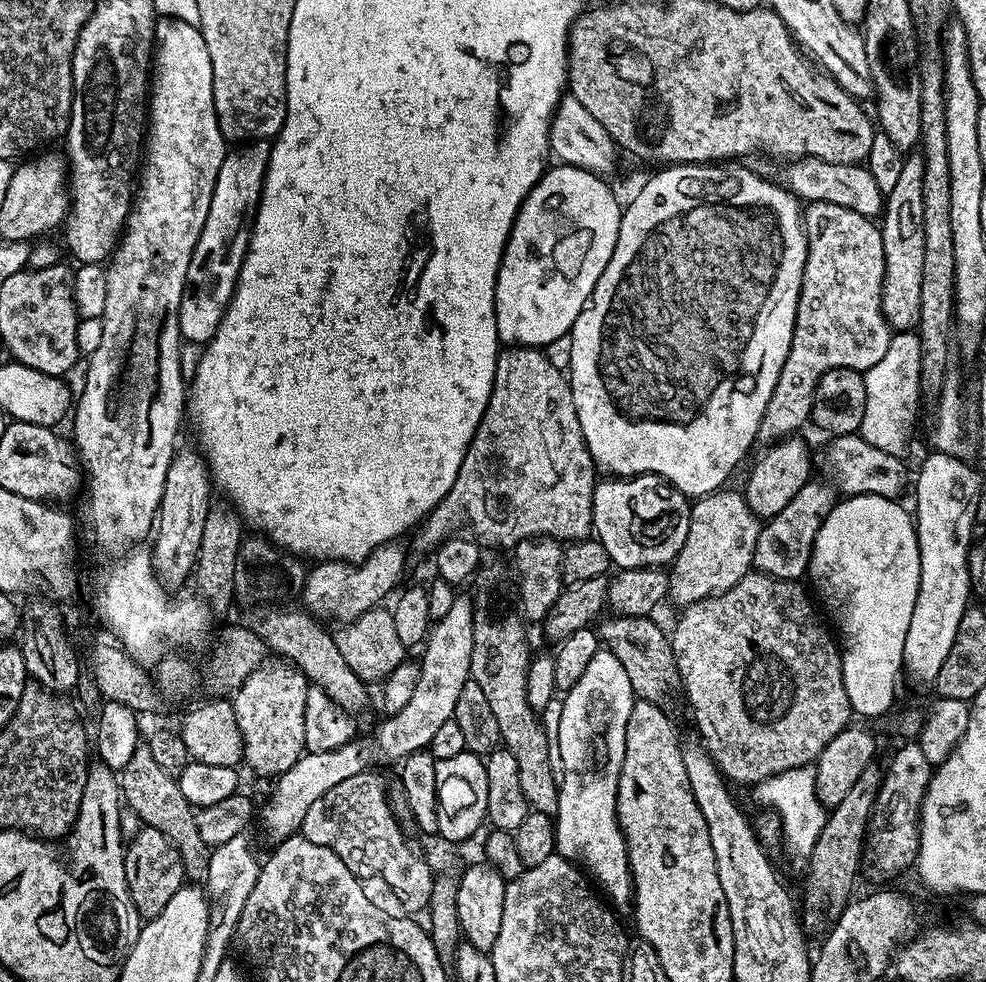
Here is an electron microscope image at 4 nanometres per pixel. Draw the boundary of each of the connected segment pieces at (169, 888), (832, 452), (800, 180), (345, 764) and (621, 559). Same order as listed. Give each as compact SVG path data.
M140 826L136 834L127 841L124 849L124 865L126 866L126 886L141 917L151 918L159 914L162 906L166 906L166 902L174 898L178 889L185 887L186 877L182 858L170 842L170 838L162 834L162 830Z
M858 434L833 436L827 442L828 449L824 452L824 464L829 472L827 475L845 497L881 496L887 500L899 501L900 495L909 491L910 474L908 478L908 468L901 457L886 454L886 450L878 450L878 446L870 446L870 442Z
M803 156L800 160L787 161L783 167L778 176L779 183L801 202L808 204L830 202L834 206L846 206L854 210L854 214L862 214L869 218L879 217L884 211L886 194L878 190L878 182L874 182L874 174L870 174L870 170L863 163L839 164Z
M459 593L450 609L447 610L444 618L435 621L426 638L423 650L424 654L420 657L419 678L415 683L413 697L403 706L402 710L391 713L386 720L379 726L374 738L362 736L352 739L348 743L334 748L334 750L324 750L318 752L306 752L294 766L281 774L275 779L275 784L268 802L265 804L261 814L262 830L265 836L271 841L271 845L280 844L288 837L297 835L302 829L306 818L306 813L310 810L310 806L322 798L326 791L332 790L334 786L338 786L339 782L354 777L364 771L369 771L374 762L386 762L388 760L403 761L405 757L411 753L423 751L427 749L434 738L436 731L444 722L453 719L456 713L458 695L462 692L463 686L468 679L471 679L470 659L474 648L474 620L473 606L475 601L468 593Z
M645 474L627 478L604 478L592 491L592 527L595 539L606 546L617 569L659 568L671 565L686 542L692 504L674 485Z

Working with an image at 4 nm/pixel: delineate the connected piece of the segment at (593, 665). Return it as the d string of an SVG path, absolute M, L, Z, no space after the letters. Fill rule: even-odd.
M601 650L594 654L582 678L574 682L574 686L563 699L564 705L560 708L560 721L556 724L556 732L554 728L554 752L562 769L558 810L554 817L556 850L562 858L572 861L577 868L587 873L594 881L595 887L617 909L631 909L634 904L632 871L628 865L628 847L624 841L624 831L620 828L616 803L618 802L618 778L626 754L626 726L630 722L630 710L636 705L638 697L632 693L630 677L622 667L622 662L618 662L618 658L614 658L612 652Z

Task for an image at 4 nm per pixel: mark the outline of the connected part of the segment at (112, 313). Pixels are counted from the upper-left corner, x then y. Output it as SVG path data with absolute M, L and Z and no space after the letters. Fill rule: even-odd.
M160 18L156 22L154 37L154 67L150 72L150 99L146 104L146 116L150 127L146 132L146 151L142 156L142 171L138 176L138 195L128 213L128 223L117 243L115 252L110 257L106 271L106 310L100 317L102 322L102 344L94 354L87 357L88 373L84 376L84 385L74 400L71 443L80 458L83 471L86 473L86 491L84 501L80 504L80 520L84 523L84 532L104 552L120 554L149 539L156 523L156 513L160 511L162 502L162 486L166 486L166 470L170 470L170 462L176 457L178 443L176 435L180 432L180 420L186 416L186 382L180 369L180 303L182 290L186 282L186 270L190 266L190 258L194 254L194 246L198 242L198 234L202 234L202 226L206 226L206 214L210 214L210 198L214 194L214 182L218 182L218 170L222 170L222 162L226 155L226 141L218 114L214 110L214 70L210 62L210 50L206 50L206 38L202 38L199 27L190 22Z

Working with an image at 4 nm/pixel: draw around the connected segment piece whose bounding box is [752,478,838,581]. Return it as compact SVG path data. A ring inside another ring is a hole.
M809 478L790 498L783 510L778 510L761 527L758 534L758 542L754 546L754 558L752 567L757 572L765 572L768 576L777 576L780 580L805 579L808 571L808 563L814 550L814 538L818 538L818 530L822 530L822 522L830 514L830 510L838 502L838 492L827 479L816 480Z

